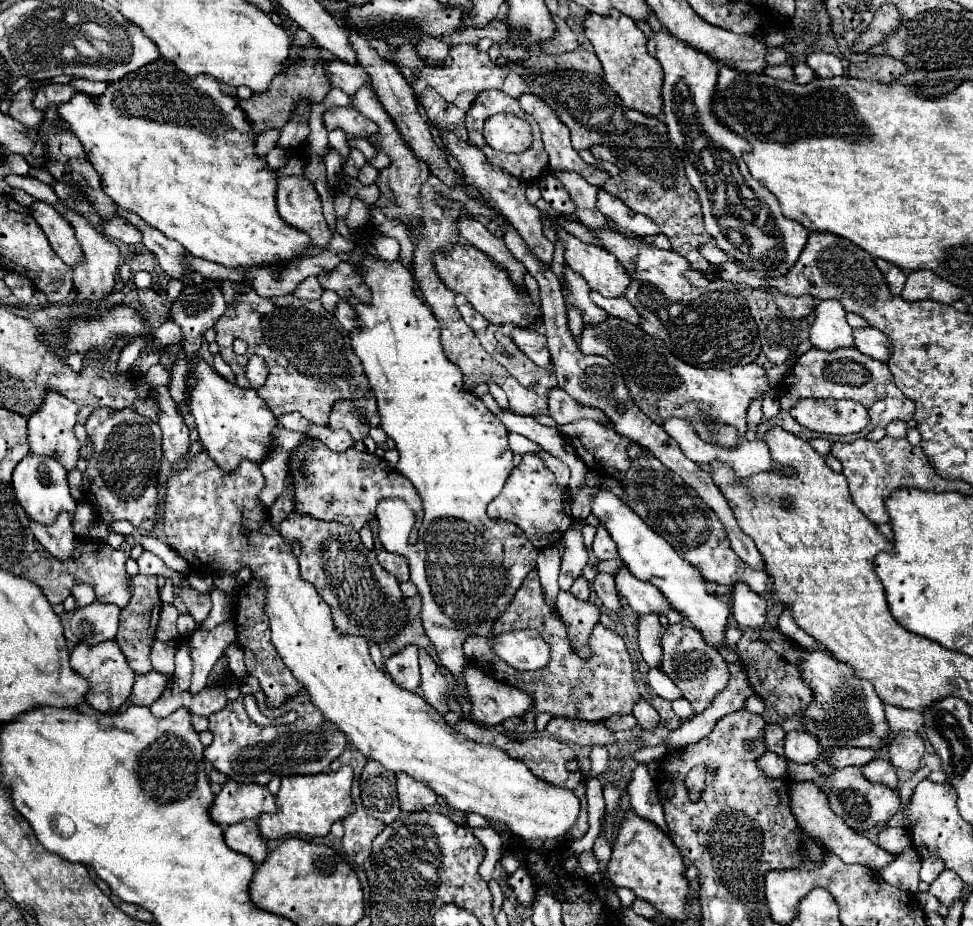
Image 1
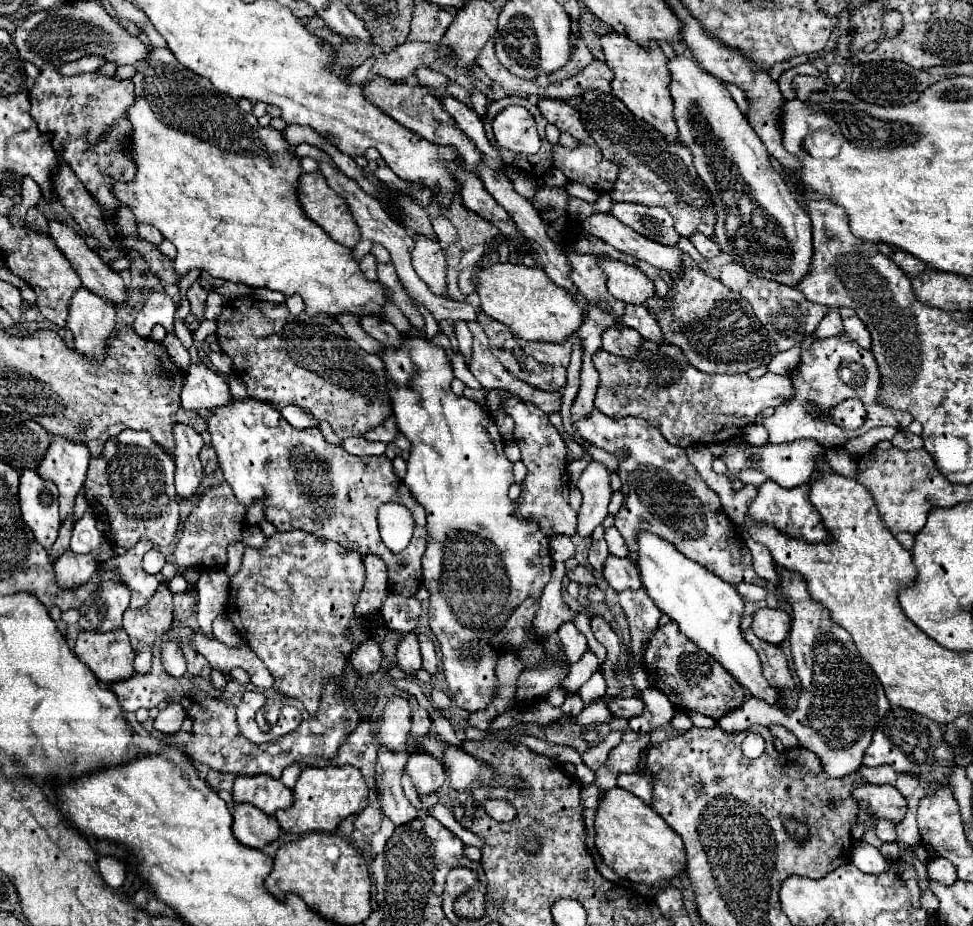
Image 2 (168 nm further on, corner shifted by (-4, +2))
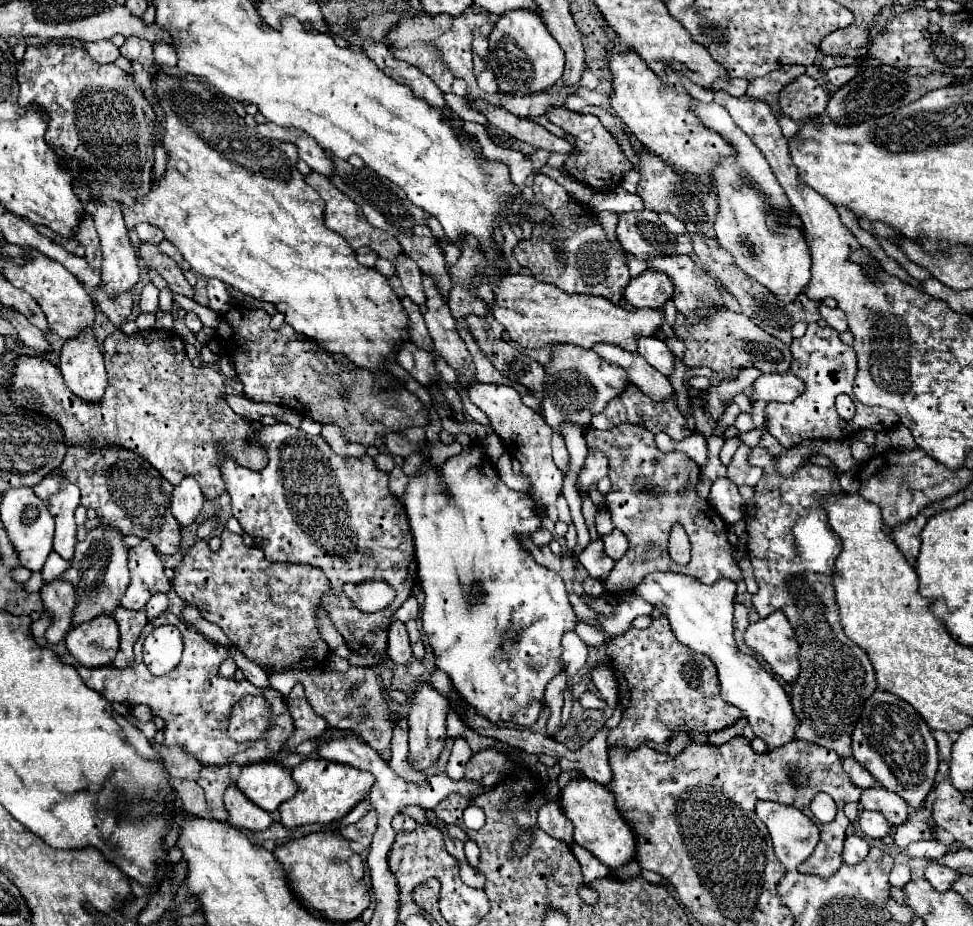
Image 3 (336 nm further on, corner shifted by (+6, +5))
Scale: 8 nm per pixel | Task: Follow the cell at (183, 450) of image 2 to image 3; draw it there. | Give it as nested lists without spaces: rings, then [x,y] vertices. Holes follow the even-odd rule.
[[[184,477],[172,493],[172,513],[180,525],[190,525],[202,511],[204,495],[194,477]]]

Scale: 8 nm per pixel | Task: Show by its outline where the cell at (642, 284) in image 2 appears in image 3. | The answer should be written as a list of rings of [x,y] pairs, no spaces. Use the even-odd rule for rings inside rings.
[[[646,269],[642,275],[632,277],[630,283],[624,287],[624,301],[632,307],[660,307],[670,299],[674,293],[672,283],[664,273]]]

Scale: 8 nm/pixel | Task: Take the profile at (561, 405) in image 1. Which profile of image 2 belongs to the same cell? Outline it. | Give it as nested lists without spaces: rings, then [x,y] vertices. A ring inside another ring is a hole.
[[[594,410],[590,418],[574,422],[572,426],[584,440],[608,454],[618,454],[626,448],[616,470],[622,480],[624,504],[614,516],[614,526],[626,540],[634,562],[638,562],[636,532],[650,532],[730,584],[766,584],[766,580],[754,572],[750,550],[740,542],[736,526],[726,518],[718,494],[706,486],[696,468],[688,462],[684,448],[672,446],[658,428],[640,418],[620,418],[620,422],[610,422],[610,418],[602,418],[602,414]]]

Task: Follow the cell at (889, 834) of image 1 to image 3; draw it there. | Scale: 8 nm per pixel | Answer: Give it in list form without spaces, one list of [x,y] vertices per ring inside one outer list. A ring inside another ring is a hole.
[[[862,811],[858,823],[860,823],[862,831],[874,839],[882,839],[890,831],[888,821],[884,817],[880,817],[880,813],[876,813],[876,811]]]

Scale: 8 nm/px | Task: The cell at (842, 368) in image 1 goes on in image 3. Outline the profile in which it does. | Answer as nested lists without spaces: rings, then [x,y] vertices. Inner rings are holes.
[[[808,323],[806,335],[794,339],[790,345],[792,367],[790,373],[800,377],[806,385],[804,393],[790,403],[768,403],[766,405],[766,431],[778,439],[782,447],[790,447],[804,439],[840,439],[852,437],[858,429],[874,429],[878,433],[888,433],[890,427],[898,423],[898,417],[890,409],[866,407],[860,401],[854,401],[856,415],[850,421],[844,421],[834,411],[834,399],[840,393],[846,393],[854,399],[852,383],[858,371],[856,353],[852,345],[846,345],[832,327],[822,327],[818,323]]]

